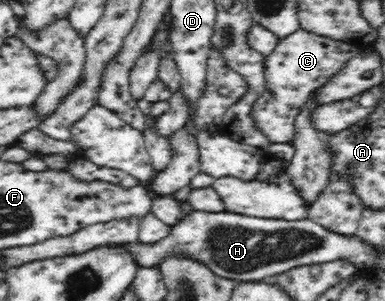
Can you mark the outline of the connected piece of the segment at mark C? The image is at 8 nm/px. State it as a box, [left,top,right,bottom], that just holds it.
[250,29,361,143]

